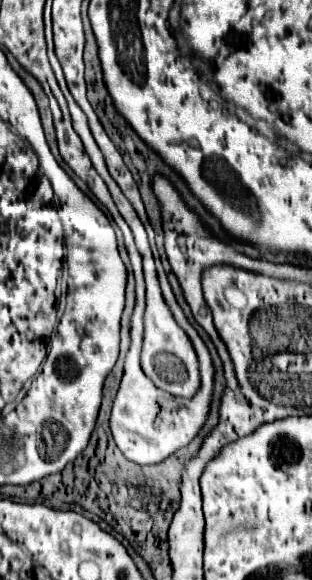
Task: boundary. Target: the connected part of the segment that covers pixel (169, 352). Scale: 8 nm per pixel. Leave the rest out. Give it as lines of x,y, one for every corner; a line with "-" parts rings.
52,61
52,67
54,67
54,73
56,73
56,79
58,79
58,85
68,101
68,107
70,107
70,115
72,115
72,125
74,125
74,131
78,133
78,137
82,139
84,143
84,149
94,165
94,169
98,171
98,175
104,179
104,183
108,185
110,193
112,193
112,199
118,207
118,211
122,213
124,221
128,223
128,227
132,229
132,235
134,235
134,241
136,241
136,247
142,255
142,261
144,261
144,279
146,279
146,311
144,311
144,343
142,343
142,355
140,355
140,365
142,365
142,371
154,381
156,387
176,395
176,397
192,397
192,393
196,393
196,389
200,387
200,373
198,373
198,361
196,361
196,353
192,349
192,343
188,341
186,333
178,327
178,323
174,321
170,309
166,307
164,299
162,299
162,293
160,293
160,285
158,285
158,277
156,277
156,269
154,269
154,259
152,259
152,251
150,251
150,245
148,245
148,237
146,237
146,231
144,231
144,225
142,221
138,219
136,211
132,209
132,205
128,203
128,199
122,195
120,187
116,185
116,181
112,181
108,169
106,169
106,163
104,163
104,157
88,129
88,121
84,117
84,111
76,105
76,101
72,99
66,83
64,83
64,75
62,75
62,69
58,67
56,61

